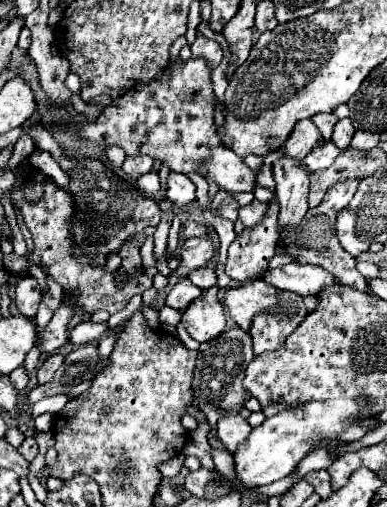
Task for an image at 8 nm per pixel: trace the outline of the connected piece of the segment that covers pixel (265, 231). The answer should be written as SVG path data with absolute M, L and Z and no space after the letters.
M271 201L267 215L253 227L245 227L243 235L237 237L229 247L229 259L225 273L239 283L263 277L269 259L275 255L277 245L277 215L279 203Z

